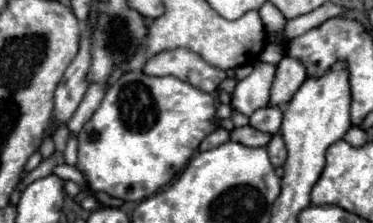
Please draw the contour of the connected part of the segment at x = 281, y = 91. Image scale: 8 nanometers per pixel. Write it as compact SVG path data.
M284 57L278 63L276 79L270 89L270 105L274 107L288 103L304 83L304 79L306 79L306 69L302 69L302 63L294 61L292 57Z

